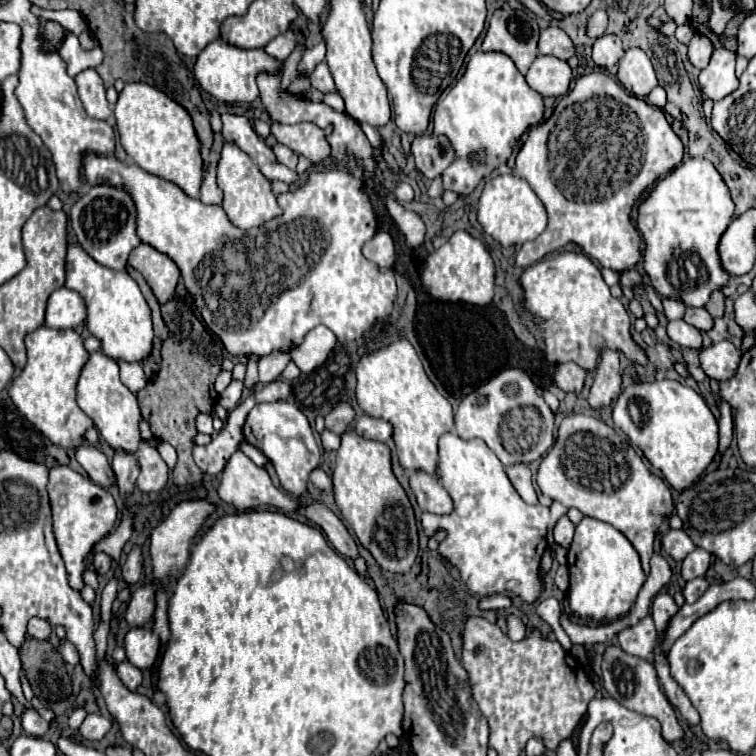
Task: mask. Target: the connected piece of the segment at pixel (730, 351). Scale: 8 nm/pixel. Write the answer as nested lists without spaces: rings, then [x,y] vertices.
[[[720,341],[712,343],[708,349],[702,349],[700,367],[710,379],[726,381],[738,369],[740,357],[742,357],[740,349],[736,349],[730,341]]]

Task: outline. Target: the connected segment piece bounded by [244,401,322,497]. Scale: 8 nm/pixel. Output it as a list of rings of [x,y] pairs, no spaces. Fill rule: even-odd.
[[[288,401],[258,403],[246,417],[244,425],[248,425],[244,429],[246,441],[250,445],[258,447],[268,457],[268,461],[274,465],[274,469],[278,473],[282,487],[288,493],[292,493],[294,497],[302,495],[306,491],[308,473],[320,465],[320,457],[322,457],[306,415]]]

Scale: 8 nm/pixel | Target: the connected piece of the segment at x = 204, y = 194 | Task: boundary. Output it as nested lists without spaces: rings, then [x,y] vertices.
[[[216,161],[208,163],[208,169],[206,169],[204,181],[202,181],[202,189],[200,189],[200,201],[202,203],[212,203],[212,205],[222,203],[222,191],[216,185]]]

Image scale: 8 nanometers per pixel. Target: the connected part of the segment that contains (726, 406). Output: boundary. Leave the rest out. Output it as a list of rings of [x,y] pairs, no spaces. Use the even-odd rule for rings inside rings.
[[[720,397],[720,443],[718,443],[718,457],[726,453],[730,441],[732,441],[732,417],[730,417],[730,403]]]

